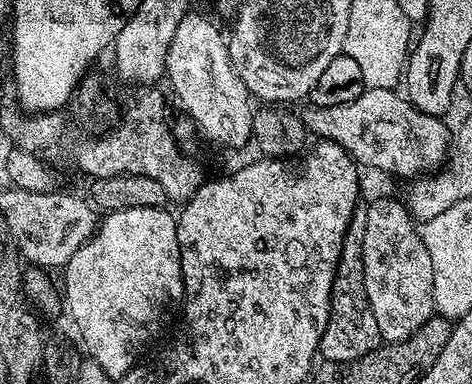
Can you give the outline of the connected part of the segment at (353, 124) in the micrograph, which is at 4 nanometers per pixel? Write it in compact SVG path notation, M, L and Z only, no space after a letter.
M365 89L352 103L340 103L336 107L314 105L301 114L302 122L315 138L334 141L355 163L370 169L383 169L386 173L399 173L405 179L414 179L420 171L437 171L445 166L452 144L452 129L442 122L441 116L422 113L401 92L394 89Z

